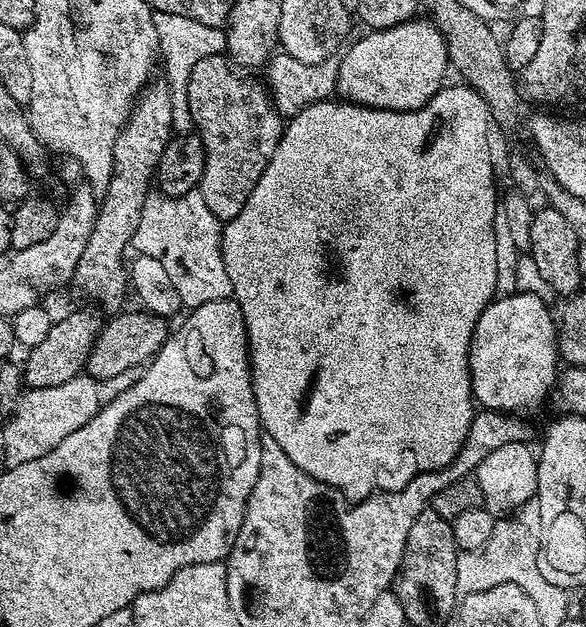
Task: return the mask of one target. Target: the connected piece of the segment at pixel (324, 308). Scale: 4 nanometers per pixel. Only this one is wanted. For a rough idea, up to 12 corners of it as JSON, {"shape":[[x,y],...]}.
{"shape":[[466,83],[286,122],[223,262],[259,423],[444,469],[497,297]]}

